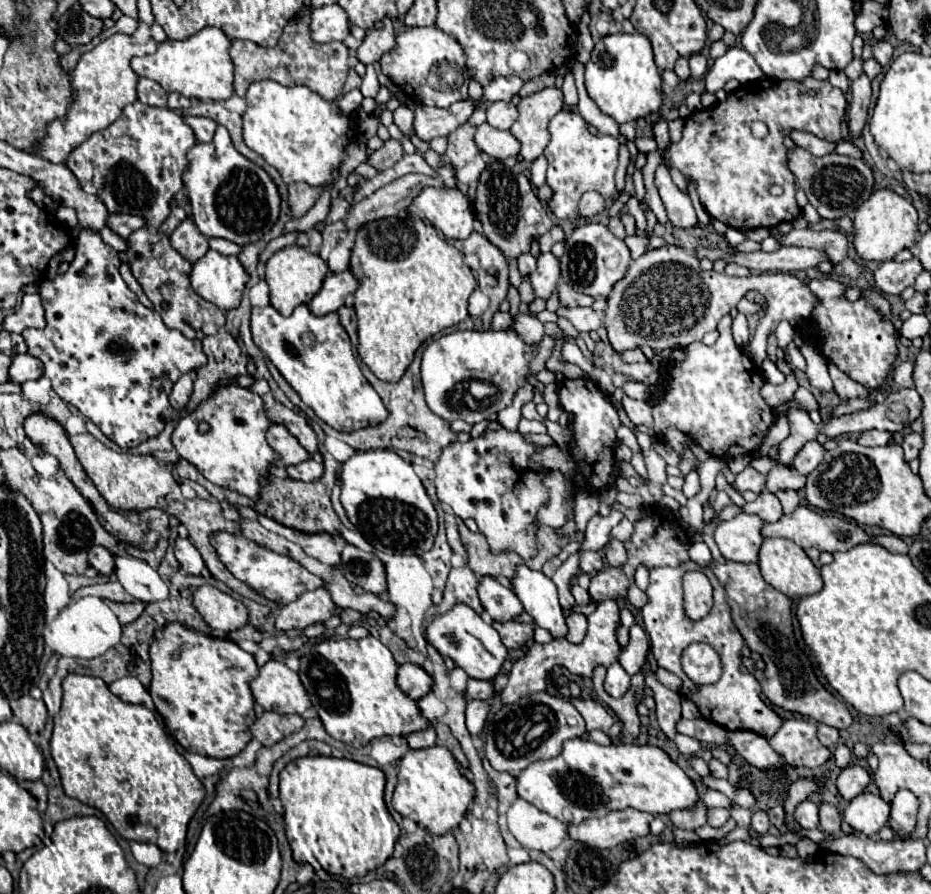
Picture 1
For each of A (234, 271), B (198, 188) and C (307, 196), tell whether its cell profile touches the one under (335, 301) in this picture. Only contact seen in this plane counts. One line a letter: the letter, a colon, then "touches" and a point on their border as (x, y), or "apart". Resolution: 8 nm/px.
A: apart
B: apart
C: apart

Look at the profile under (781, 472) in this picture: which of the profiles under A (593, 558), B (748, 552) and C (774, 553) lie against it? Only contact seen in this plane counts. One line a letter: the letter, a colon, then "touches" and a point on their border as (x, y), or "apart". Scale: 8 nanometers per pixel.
A: apart
B: apart
C: apart

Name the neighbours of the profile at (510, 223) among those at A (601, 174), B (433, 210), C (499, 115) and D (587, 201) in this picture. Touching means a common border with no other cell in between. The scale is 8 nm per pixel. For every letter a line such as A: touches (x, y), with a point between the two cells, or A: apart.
A: touches (550, 212)
B: touches (475, 212)
C: apart
D: apart

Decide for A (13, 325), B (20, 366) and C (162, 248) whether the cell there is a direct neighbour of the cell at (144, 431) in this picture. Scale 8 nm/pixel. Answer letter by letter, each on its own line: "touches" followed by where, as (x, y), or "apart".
A: touches (44, 316)
B: touches (39, 360)
C: touches (173, 327)

